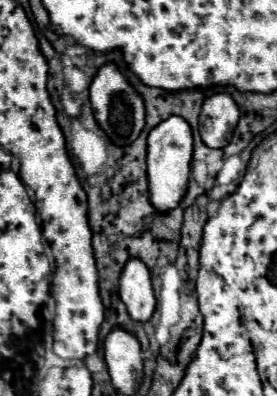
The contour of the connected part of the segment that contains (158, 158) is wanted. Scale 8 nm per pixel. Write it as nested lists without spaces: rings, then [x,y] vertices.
[[[176,115],[156,125],[148,135],[148,189],[150,201],[158,213],[176,209],[186,195],[192,159],[192,131],[188,123]]]

